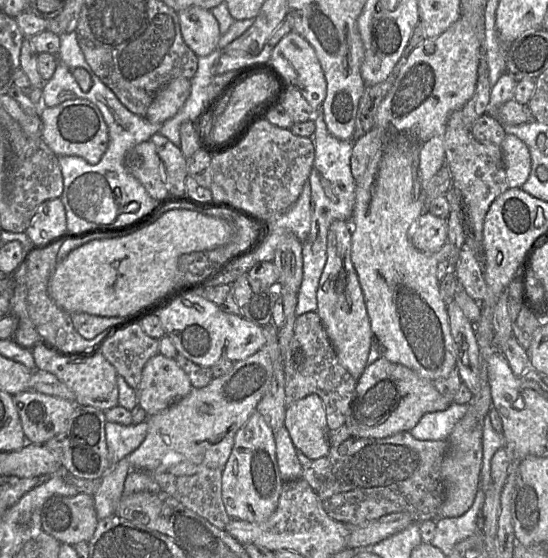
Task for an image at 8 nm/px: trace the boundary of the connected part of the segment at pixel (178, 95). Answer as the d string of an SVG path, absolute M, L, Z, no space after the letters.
M179 77L161 88L147 110L145 118L153 124L163 124L183 107L191 91L191 79Z

